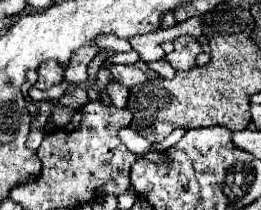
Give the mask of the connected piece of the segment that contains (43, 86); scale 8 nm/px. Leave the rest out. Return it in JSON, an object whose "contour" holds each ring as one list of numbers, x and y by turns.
{"contour":[[44,62,38,68,38,82,34,84,40,90,48,90,54,84,60,84,64,80,64,70,58,70,56,62]]}

